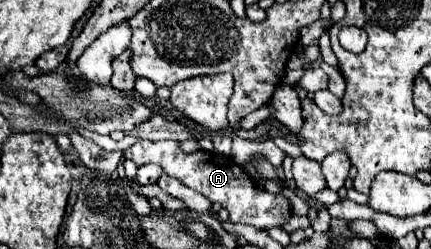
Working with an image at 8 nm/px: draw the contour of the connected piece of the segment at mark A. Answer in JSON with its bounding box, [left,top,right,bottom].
[123,141,291,229]

